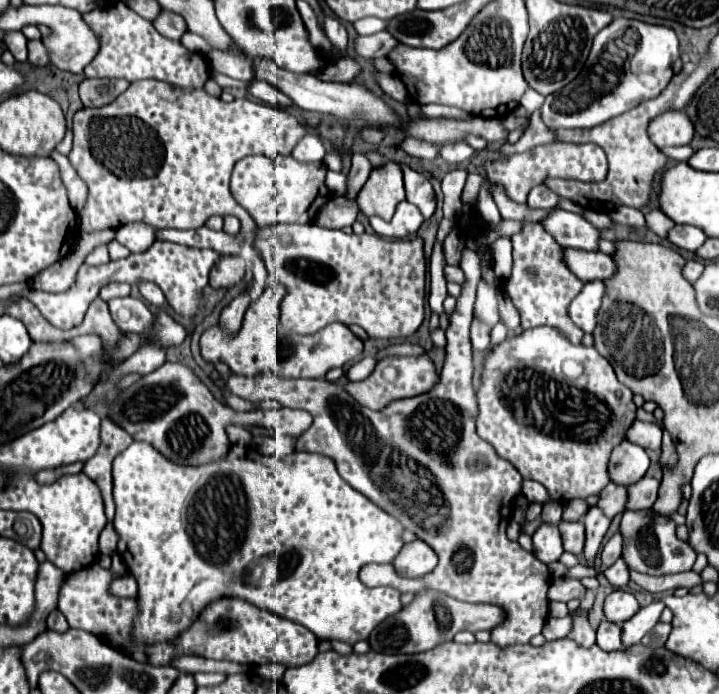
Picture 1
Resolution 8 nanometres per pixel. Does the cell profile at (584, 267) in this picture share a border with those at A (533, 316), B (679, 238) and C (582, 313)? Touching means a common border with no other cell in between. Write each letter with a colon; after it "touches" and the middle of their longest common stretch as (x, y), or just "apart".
A: touches (568, 268)
B: apart
C: touches (592, 280)

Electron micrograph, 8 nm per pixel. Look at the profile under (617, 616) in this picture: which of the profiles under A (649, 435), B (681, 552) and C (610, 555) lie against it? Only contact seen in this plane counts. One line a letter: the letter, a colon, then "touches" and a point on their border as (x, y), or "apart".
A: apart
B: apart
C: apart

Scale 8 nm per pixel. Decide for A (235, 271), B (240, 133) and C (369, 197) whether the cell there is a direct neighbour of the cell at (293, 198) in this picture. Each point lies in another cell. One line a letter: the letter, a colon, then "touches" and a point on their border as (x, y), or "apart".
A: apart
B: touches (231, 174)
C: apart

